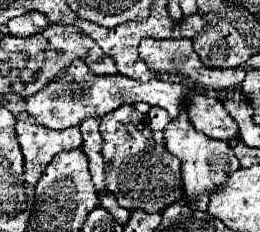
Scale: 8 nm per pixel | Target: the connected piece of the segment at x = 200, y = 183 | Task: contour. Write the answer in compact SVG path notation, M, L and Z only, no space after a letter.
M181 113L177 119L173 119L165 127L165 147L181 159L181 177L183 177L183 201L193 203L201 195L213 195L221 191L221 185L227 181L227 177L239 169L239 161L233 155L229 145L223 145L221 141L215 141L201 131L197 131L185 113Z

